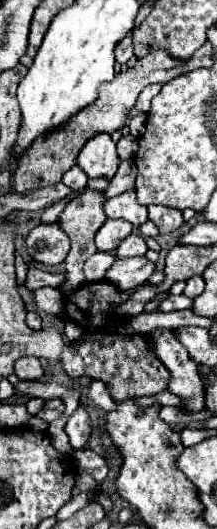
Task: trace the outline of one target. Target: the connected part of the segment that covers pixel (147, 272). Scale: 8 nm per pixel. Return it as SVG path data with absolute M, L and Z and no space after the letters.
M146 256L142 258L118 258L114 266L106 272L108 282L116 282L120 290L130 290L146 282L156 270L156 264L150 262Z

